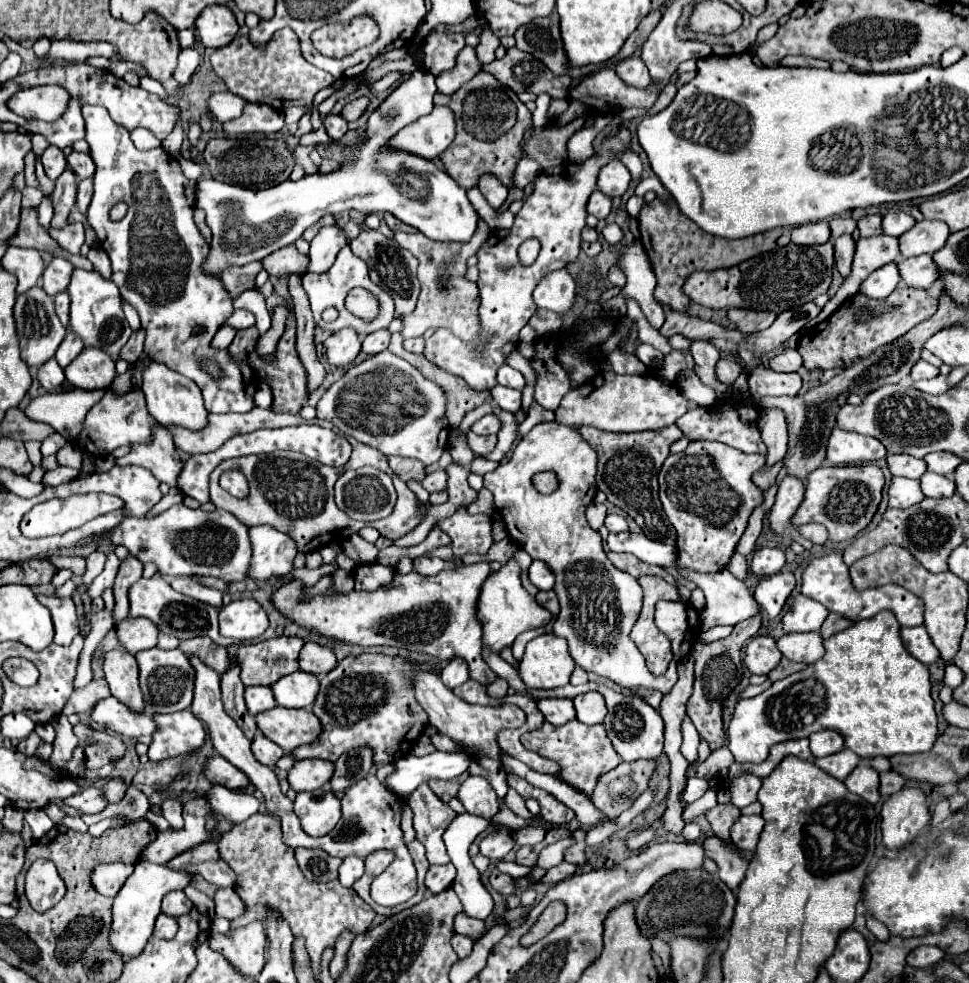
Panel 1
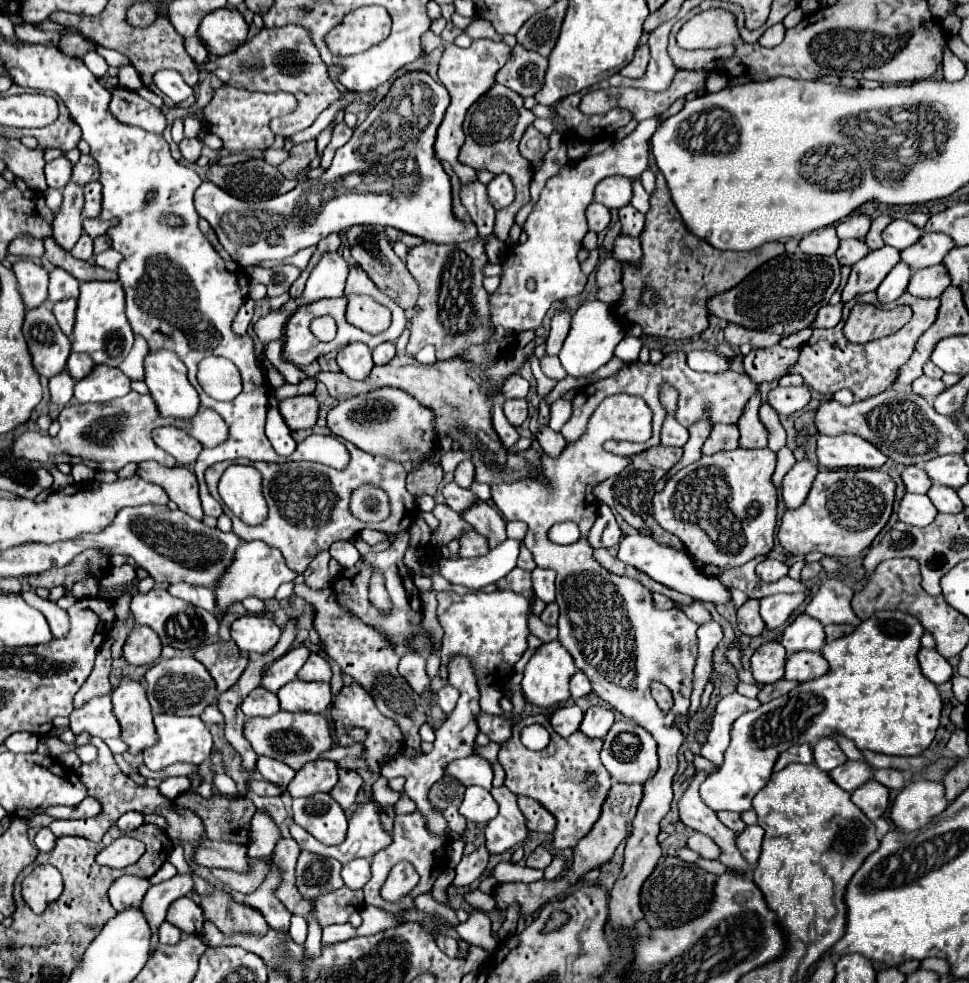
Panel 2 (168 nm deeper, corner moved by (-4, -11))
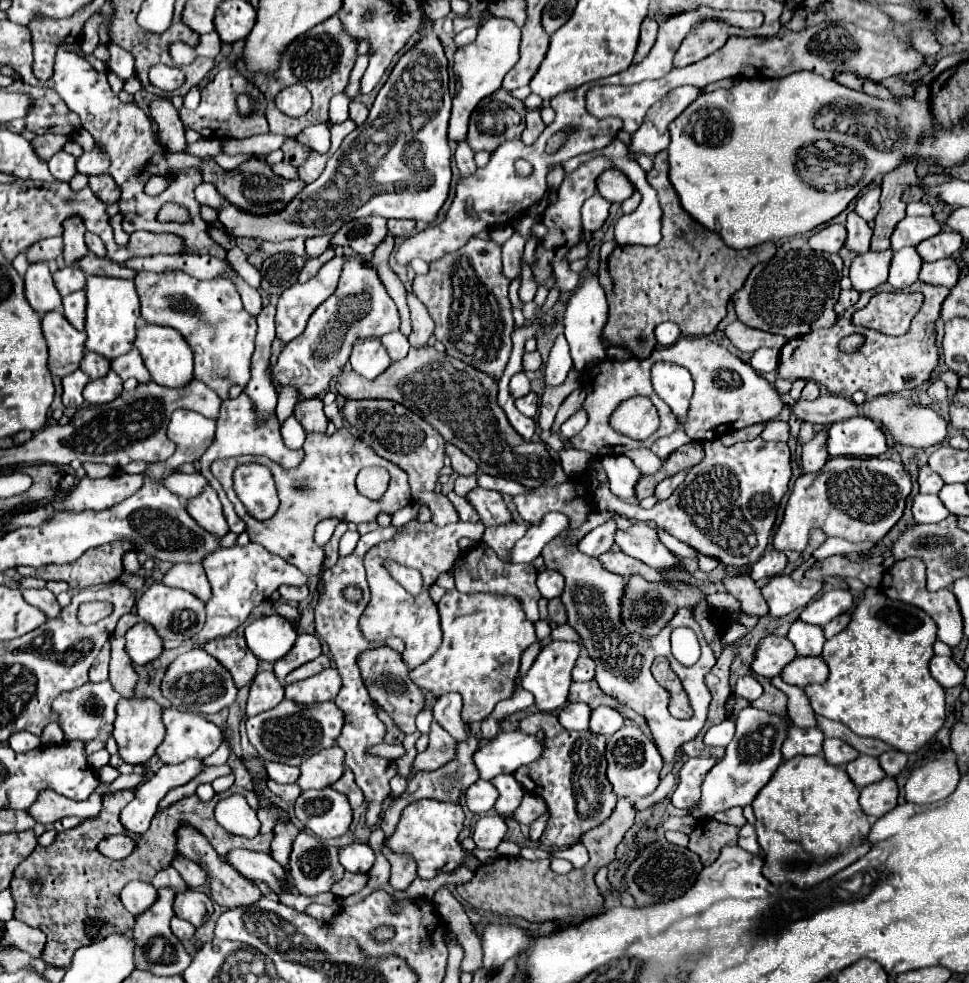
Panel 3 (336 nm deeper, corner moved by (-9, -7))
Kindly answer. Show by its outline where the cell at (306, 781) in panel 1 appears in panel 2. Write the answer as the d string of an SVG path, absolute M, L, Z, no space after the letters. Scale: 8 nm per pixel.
M315 760L297 770L287 790L291 798L313 796L317 792L329 792L337 784L337 764L331 760Z

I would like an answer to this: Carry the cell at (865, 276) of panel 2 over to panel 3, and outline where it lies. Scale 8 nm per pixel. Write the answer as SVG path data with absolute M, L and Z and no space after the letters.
M870 250L866 254L858 254L850 266L850 280L854 290L866 292L884 284L888 280L890 258L892 258L892 250L886 252Z

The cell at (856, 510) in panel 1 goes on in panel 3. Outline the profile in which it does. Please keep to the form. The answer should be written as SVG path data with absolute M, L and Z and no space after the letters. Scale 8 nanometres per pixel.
M884 456L830 458L826 462L826 472L804 474L794 482L784 510L784 520L774 534L772 546L776 550L802 552L808 544L808 532L812 528L822 528L826 534L850 542L878 542L902 518L910 492L912 480L902 462L894 462Z

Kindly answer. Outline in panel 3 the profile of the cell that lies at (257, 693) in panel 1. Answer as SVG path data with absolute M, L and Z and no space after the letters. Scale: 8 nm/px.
M258 672L250 684L248 696L248 716L256 716L264 710L278 706L284 700L284 686L278 682L274 672Z

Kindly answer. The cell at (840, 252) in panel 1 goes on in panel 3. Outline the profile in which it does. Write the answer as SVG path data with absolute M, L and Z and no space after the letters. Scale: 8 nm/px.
M854 210L848 214L846 220L846 230L848 230L848 238L846 238L846 248L864 254L870 250L870 238L872 238L872 228L866 224L864 218L858 218L858 214L854 214Z

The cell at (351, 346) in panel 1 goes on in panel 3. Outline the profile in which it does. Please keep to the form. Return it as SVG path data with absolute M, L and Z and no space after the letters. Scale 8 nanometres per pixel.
M370 338L354 344L350 364L358 374L362 374L368 380L374 380L392 364L392 360L386 354L386 348L382 346L382 342L376 338Z

